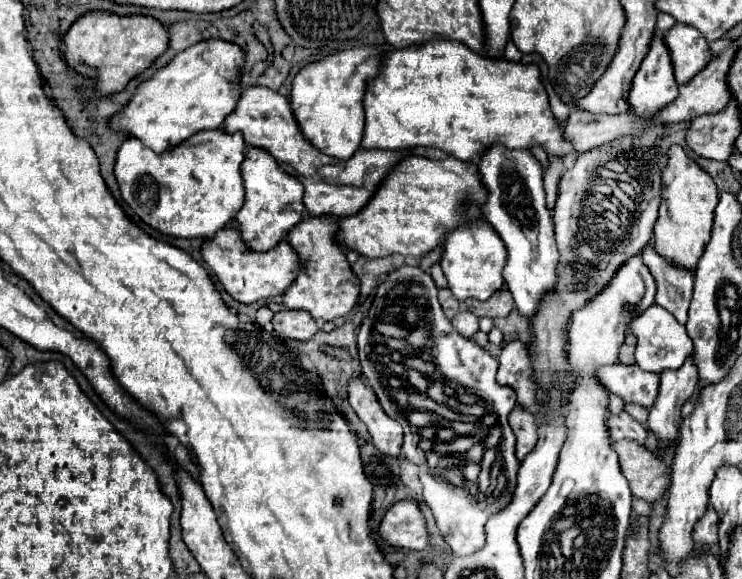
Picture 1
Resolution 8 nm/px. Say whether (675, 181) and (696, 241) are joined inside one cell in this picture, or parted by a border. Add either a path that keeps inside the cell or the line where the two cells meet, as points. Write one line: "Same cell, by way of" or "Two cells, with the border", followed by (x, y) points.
Same cell, by way of (683, 213)

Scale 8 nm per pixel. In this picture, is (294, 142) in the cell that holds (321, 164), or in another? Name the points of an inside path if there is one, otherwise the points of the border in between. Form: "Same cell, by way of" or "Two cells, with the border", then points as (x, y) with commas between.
Same cell, by way of (309, 151)

